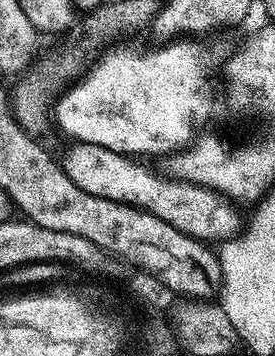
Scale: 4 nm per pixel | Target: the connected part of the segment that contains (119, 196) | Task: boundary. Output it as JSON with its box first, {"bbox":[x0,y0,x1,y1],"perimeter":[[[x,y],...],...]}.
{"bbox":[61,142,244,244],"perimeter":[[[77,142],[71,147],[61,163],[68,180],[72,180],[76,188],[104,200],[123,202],[126,206],[135,206],[137,210],[147,210],[152,216],[160,216],[164,224],[172,224],[172,228],[198,242],[223,244],[239,237],[244,226],[242,214],[238,211],[241,209],[225,194],[211,190],[209,186],[199,186],[193,180],[181,182],[178,178],[161,178],[148,167],[141,166],[138,163],[141,161],[135,160],[131,155],[103,146]]]}

